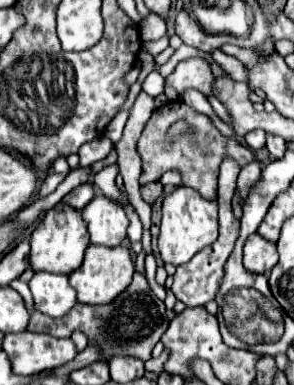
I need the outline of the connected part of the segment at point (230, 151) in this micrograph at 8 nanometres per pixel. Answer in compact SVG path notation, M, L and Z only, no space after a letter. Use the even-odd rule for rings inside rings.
M181 100L167 102L161 110L157 110L151 116L151 120L147 122L147 126L139 138L137 152L143 160L143 172L141 172L139 184L157 182L161 178L161 174L165 174L167 170L179 170L183 176L183 184L195 188L201 196L205 196L209 200L217 198L217 174L219 174L219 166L225 158L237 160L239 166L255 162L253 152L245 144L239 144L235 138L221 136L221 132L213 126L213 122L207 116L197 114L195 110L191 110ZM179 120L183 120L195 134L185 134L185 136L179 136L175 140L169 140L167 138L169 126L173 126Z

